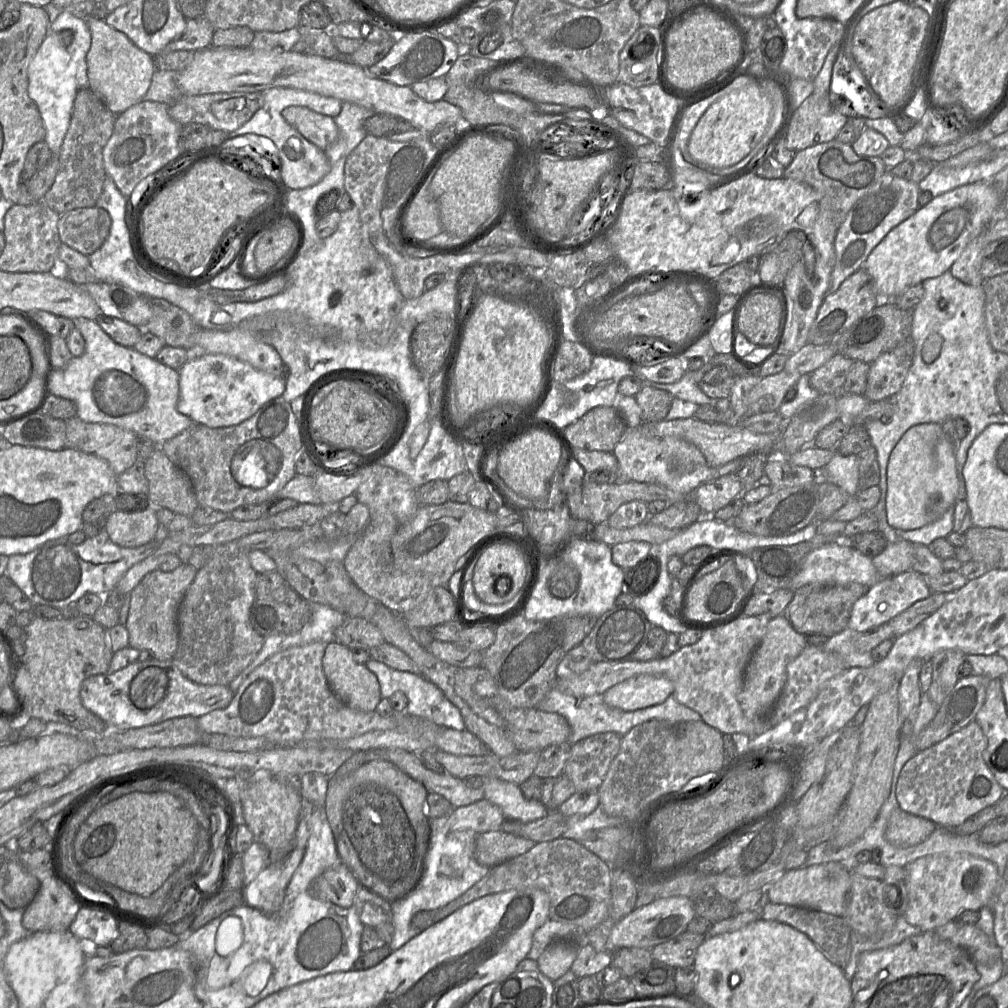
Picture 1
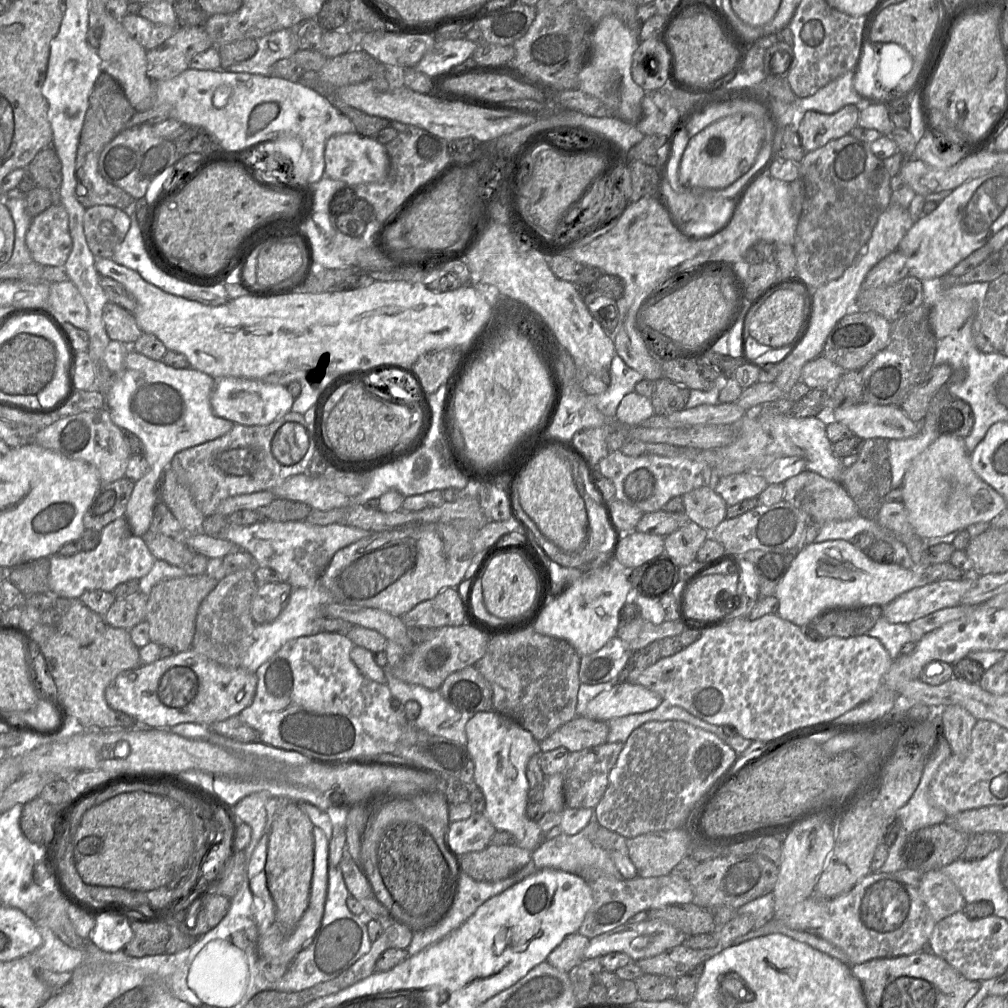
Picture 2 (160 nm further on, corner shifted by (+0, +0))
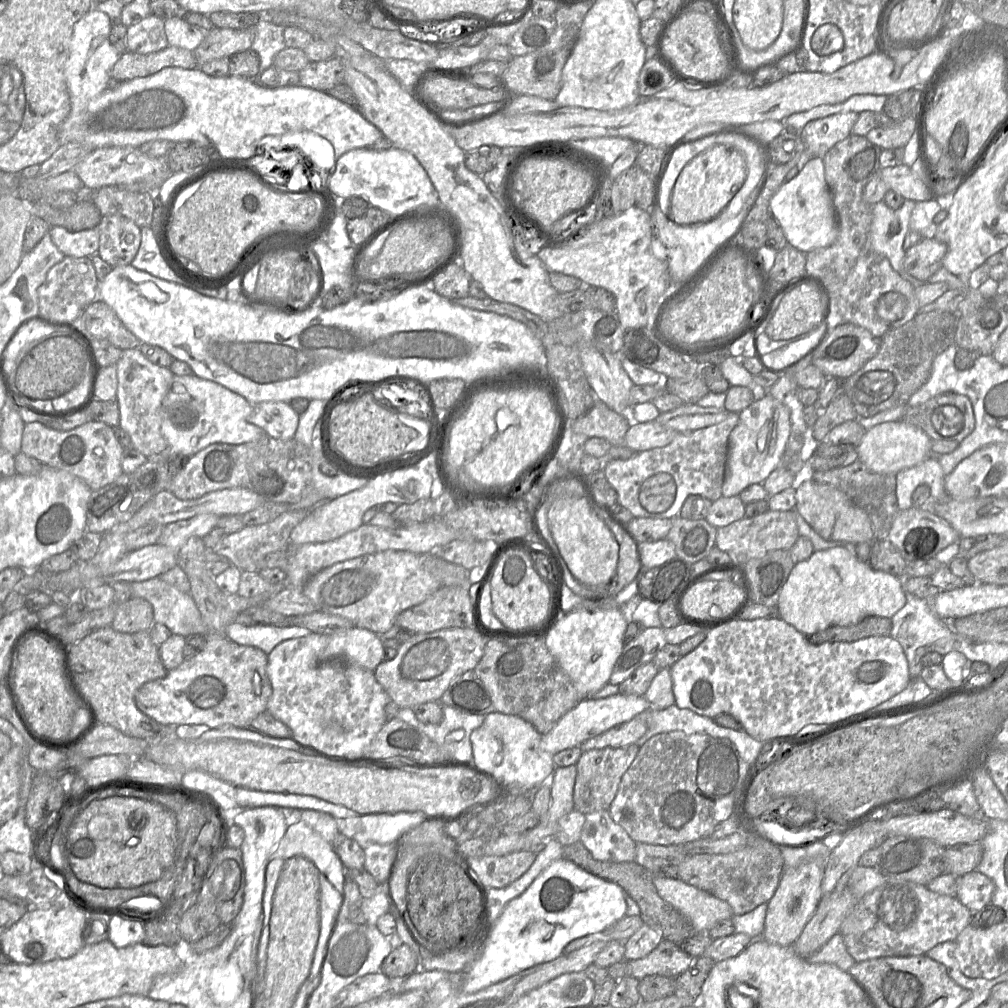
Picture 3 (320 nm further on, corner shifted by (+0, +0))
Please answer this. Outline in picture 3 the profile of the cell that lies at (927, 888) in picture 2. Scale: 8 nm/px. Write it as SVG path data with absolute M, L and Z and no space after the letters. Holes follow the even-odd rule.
M974 870L959 877L956 897L973 913L991 902L994 889L989 877Z

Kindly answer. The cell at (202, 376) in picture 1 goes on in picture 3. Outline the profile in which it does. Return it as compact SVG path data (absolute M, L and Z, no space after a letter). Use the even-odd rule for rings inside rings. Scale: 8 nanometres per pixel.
M261 402L254 405L253 423L269 437L292 440L298 428L299 416L288 402Z

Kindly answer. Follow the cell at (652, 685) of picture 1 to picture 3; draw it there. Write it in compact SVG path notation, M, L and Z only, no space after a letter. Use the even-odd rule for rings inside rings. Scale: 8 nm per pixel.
M619 692L600 699L585 697L563 715L547 734L542 735L540 749L554 755L568 748L579 747L584 741L631 720L650 707L644 696L622 695Z

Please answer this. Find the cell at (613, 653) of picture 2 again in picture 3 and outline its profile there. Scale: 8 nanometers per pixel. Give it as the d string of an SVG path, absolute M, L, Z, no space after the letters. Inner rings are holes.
M644 628L632 641L626 643L611 673L608 684L619 685L626 680L637 668L653 661L655 655L667 644L664 628Z

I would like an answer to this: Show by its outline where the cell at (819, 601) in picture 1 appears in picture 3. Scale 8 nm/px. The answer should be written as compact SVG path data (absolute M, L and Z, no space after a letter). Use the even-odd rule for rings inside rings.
M868 616L851 626L830 626L805 636L812 644L854 642L871 636L890 636L891 630L891 619L880 616Z

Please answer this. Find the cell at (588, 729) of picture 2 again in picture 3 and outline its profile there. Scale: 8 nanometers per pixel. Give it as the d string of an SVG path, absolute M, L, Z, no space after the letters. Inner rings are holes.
M650 709L641 712L631 720L614 726L609 730L590 738L579 745L581 751L621 748L636 743L647 731Z

